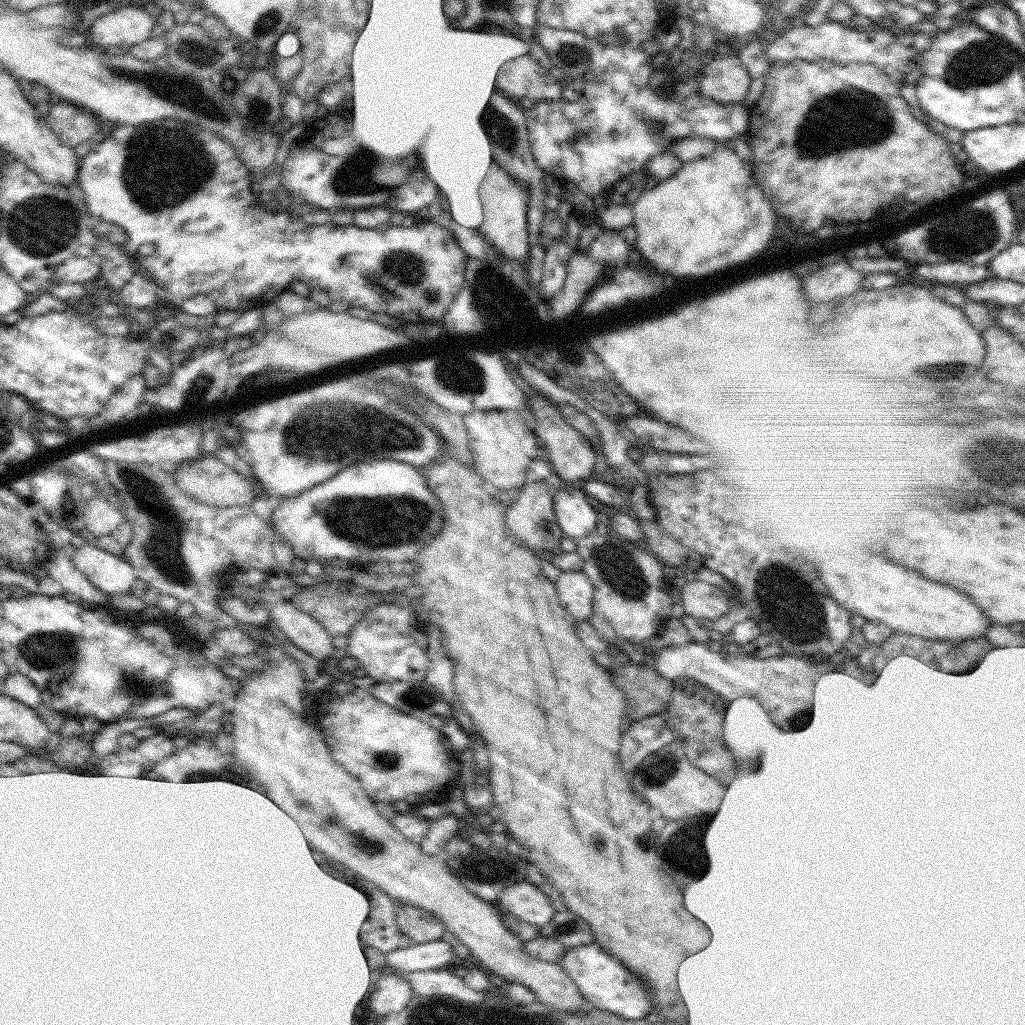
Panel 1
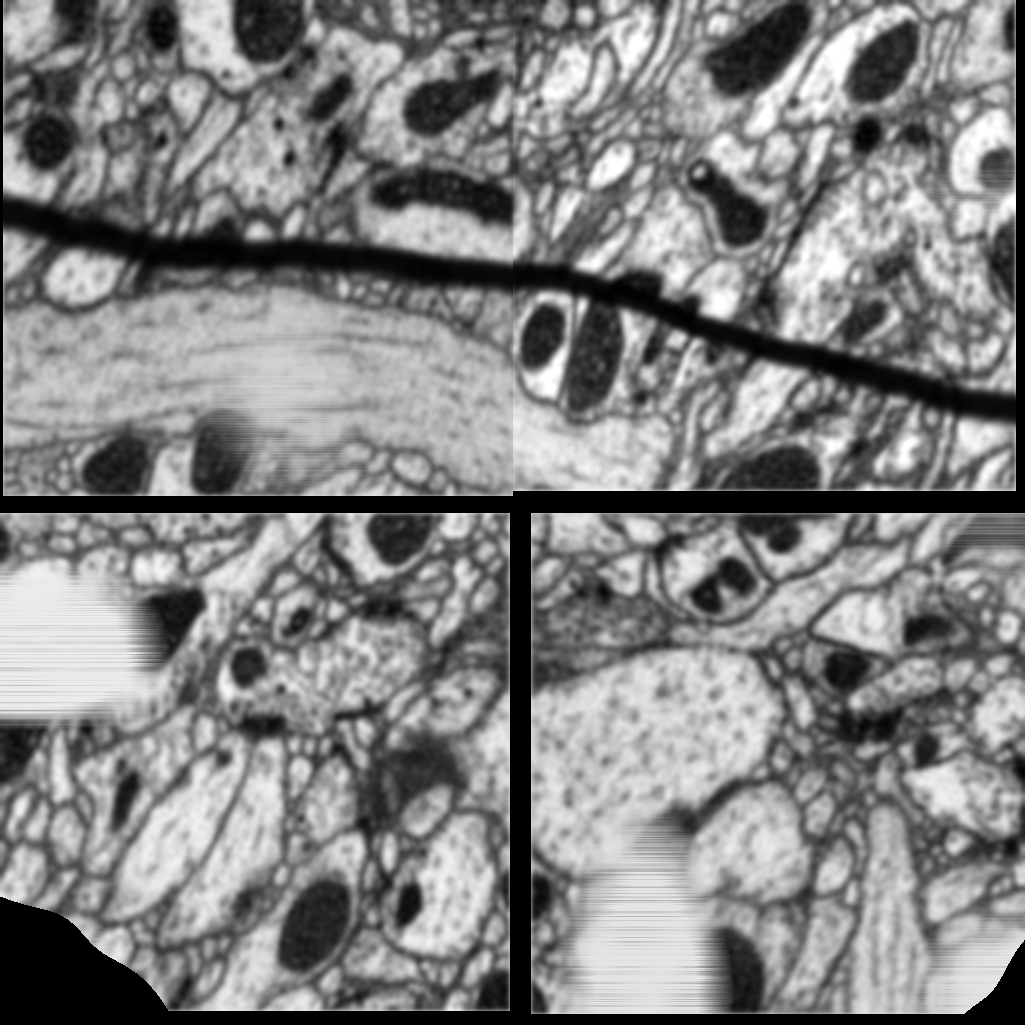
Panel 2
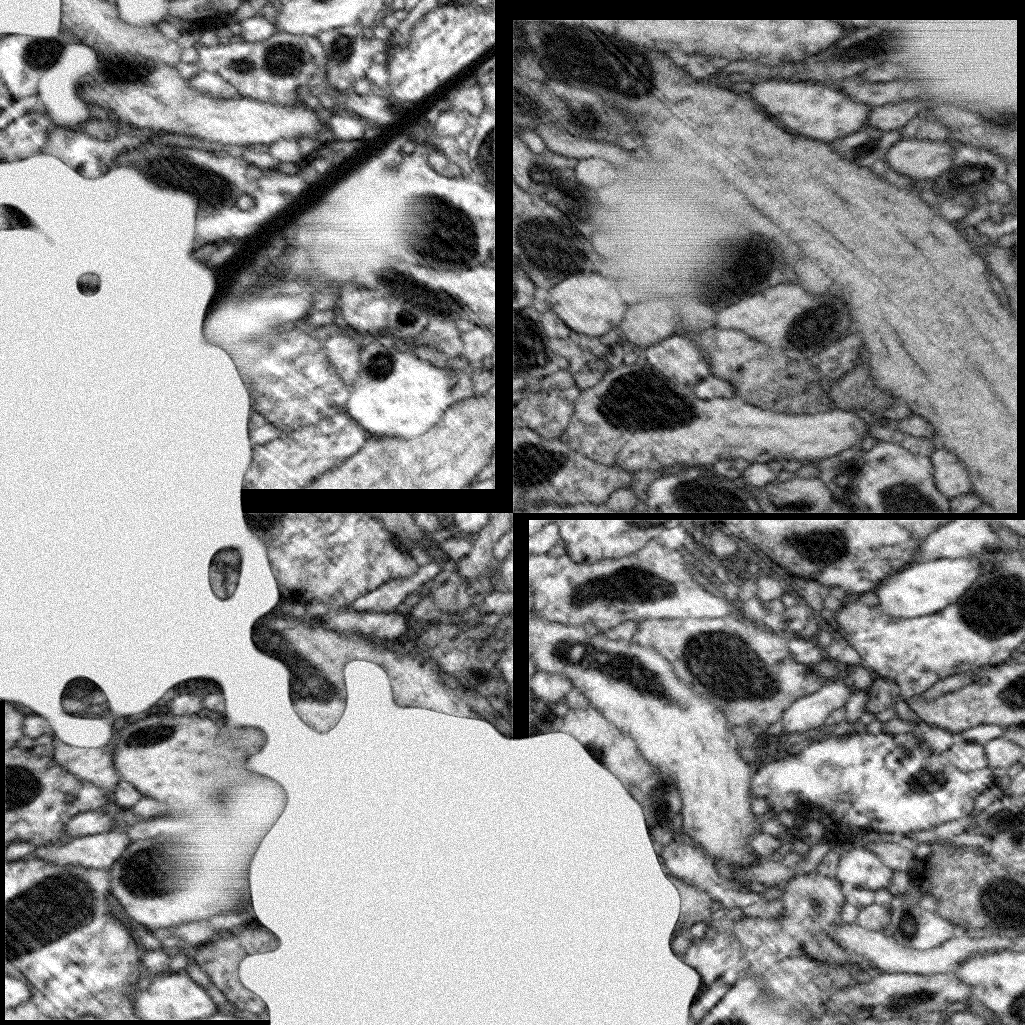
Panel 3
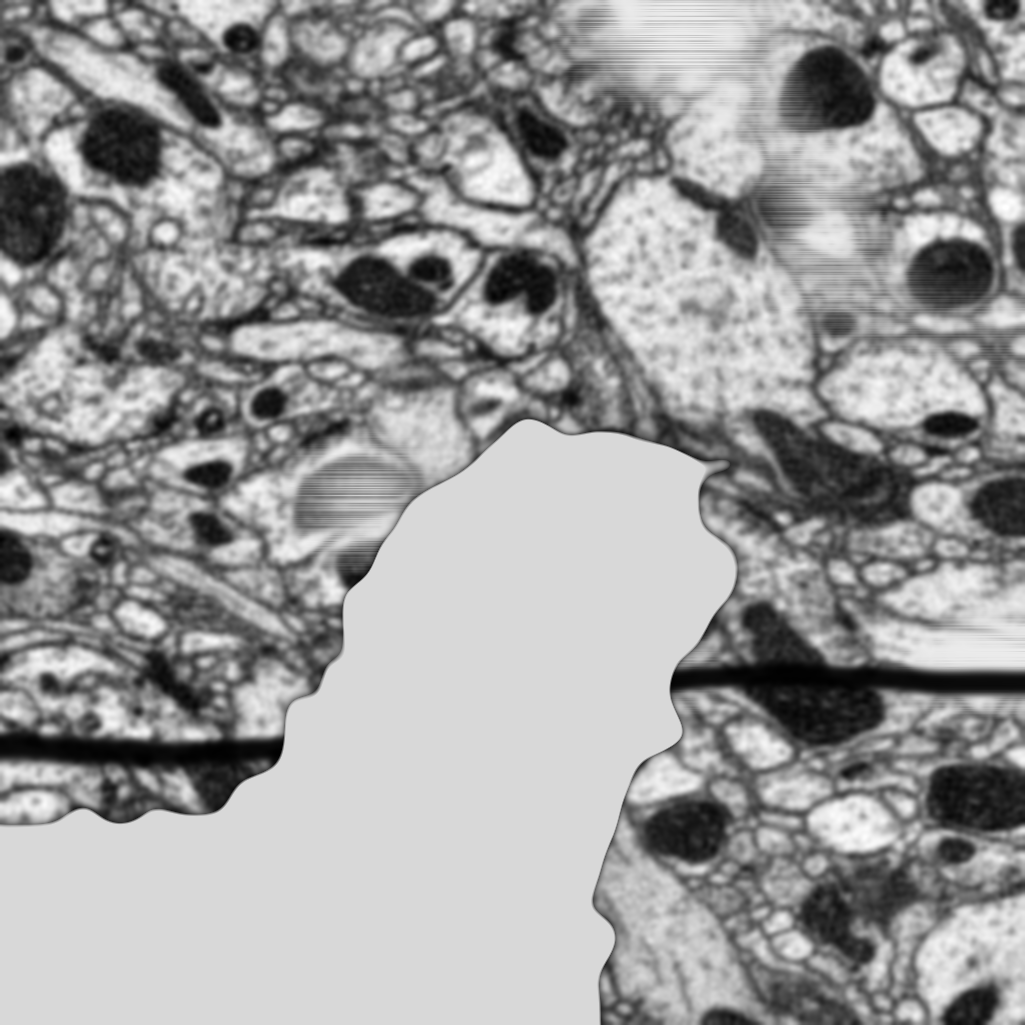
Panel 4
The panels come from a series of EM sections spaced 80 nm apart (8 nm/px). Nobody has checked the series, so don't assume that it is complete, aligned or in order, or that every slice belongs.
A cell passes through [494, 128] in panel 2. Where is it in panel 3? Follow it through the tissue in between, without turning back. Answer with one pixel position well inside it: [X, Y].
[806, 713]

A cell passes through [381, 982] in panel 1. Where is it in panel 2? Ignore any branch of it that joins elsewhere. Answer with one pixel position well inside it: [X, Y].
[187, 95]

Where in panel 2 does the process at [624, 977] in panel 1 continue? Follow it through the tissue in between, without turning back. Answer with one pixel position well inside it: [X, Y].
[95, 265]

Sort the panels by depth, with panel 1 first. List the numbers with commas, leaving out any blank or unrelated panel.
1, 3, 4, 2

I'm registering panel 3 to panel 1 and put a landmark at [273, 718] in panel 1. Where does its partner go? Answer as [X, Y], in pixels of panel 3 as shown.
[702, 770]

